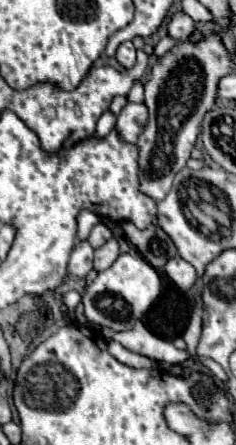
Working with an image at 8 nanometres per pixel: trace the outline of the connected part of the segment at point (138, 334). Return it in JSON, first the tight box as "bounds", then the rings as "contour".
{"bounds":[102,321,188,365],"contour":[[[140,321],[130,331],[110,331],[110,327],[104,327],[102,335],[110,341],[122,343],[126,349],[134,353],[146,355],[164,365],[174,365],[174,363],[182,363],[188,359],[188,349],[184,351],[176,349],[170,341],[164,341],[152,335]]]}

